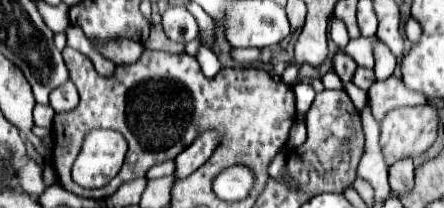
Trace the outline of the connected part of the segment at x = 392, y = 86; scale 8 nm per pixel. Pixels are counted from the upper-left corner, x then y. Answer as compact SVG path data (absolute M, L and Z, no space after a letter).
M390 75L384 81L374 81L370 91L368 91L368 99L370 99L372 113L374 113L376 121L382 121L386 111L390 111L394 107L424 105L426 103L426 97L422 93L408 91L404 87L402 79L396 77L396 75Z

